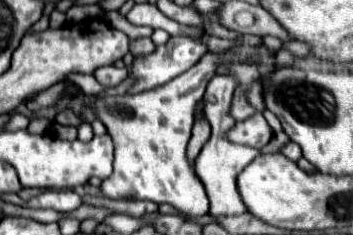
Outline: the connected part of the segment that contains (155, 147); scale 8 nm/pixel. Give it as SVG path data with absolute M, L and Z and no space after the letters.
M266 46L260 48L232 48L224 56L204 54L186 74L180 74L178 78L166 82L166 86L156 86L154 90L144 90L142 94L104 94L96 98L88 98L80 90L76 90L72 96L68 96L70 88L76 88L74 82L64 80L58 82L46 90L40 90L34 98L26 102L26 108L30 112L38 112L42 108L54 106L60 100L74 100L82 106L88 106L94 116L106 126L106 132L110 134L114 142L114 174L102 182L104 196L112 200L128 198L128 200L152 200L152 202L170 202L180 212L188 216L208 214L208 196L202 186L202 182L194 176L192 164L186 158L186 144L192 134L194 124L194 106L198 98L204 96L208 80L216 74L218 62L228 62L236 56L244 56L250 60L258 60L264 66L278 64L278 66L294 66L298 60L288 54L284 48L272 56Z

